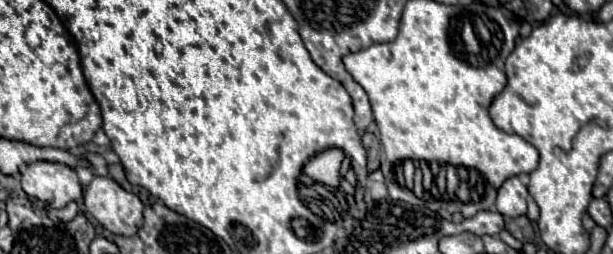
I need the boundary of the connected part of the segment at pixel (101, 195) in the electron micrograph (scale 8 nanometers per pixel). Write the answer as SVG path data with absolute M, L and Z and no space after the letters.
M94 176L84 192L84 204L108 232L134 236L142 228L142 202L136 194L126 192L112 178Z

